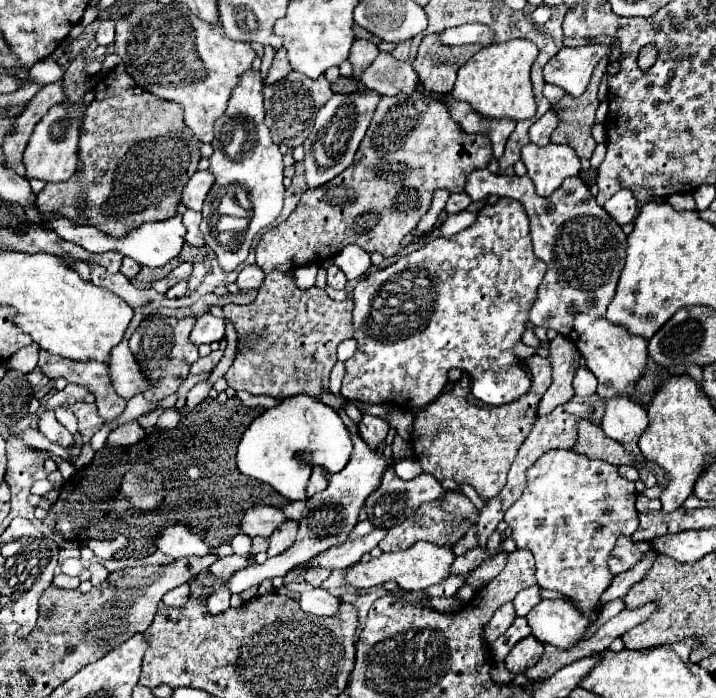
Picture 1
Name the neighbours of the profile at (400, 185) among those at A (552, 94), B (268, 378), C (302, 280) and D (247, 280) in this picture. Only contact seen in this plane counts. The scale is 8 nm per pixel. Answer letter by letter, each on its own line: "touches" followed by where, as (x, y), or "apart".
A: apart
B: touches (276, 270)
C: touches (306, 264)
D: touches (260, 269)

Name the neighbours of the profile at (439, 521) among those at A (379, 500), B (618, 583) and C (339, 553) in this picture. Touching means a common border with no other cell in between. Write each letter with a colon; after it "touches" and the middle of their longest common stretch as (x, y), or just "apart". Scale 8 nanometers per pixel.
A: touches (417, 509)
B: apart
C: touches (383, 537)

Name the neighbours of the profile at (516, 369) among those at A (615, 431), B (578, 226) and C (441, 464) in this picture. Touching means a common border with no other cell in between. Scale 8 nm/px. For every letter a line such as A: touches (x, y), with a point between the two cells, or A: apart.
A: apart
B: touches (532, 249)
C: touches (503, 403)

